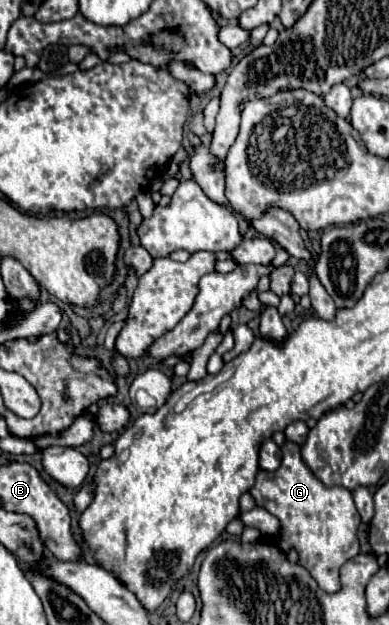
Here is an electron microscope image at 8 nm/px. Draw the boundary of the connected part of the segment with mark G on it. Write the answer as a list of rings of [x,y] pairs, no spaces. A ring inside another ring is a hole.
[[[293,441],[281,445],[281,465],[277,471],[259,471],[255,485],[249,489],[259,507],[267,509],[281,521],[277,545],[287,553],[291,547],[299,553],[299,563],[317,579],[319,587],[335,593],[339,583],[339,569],[345,561],[359,553],[357,527],[361,517],[355,509],[351,491],[345,487],[325,487],[301,459],[301,447]]]

